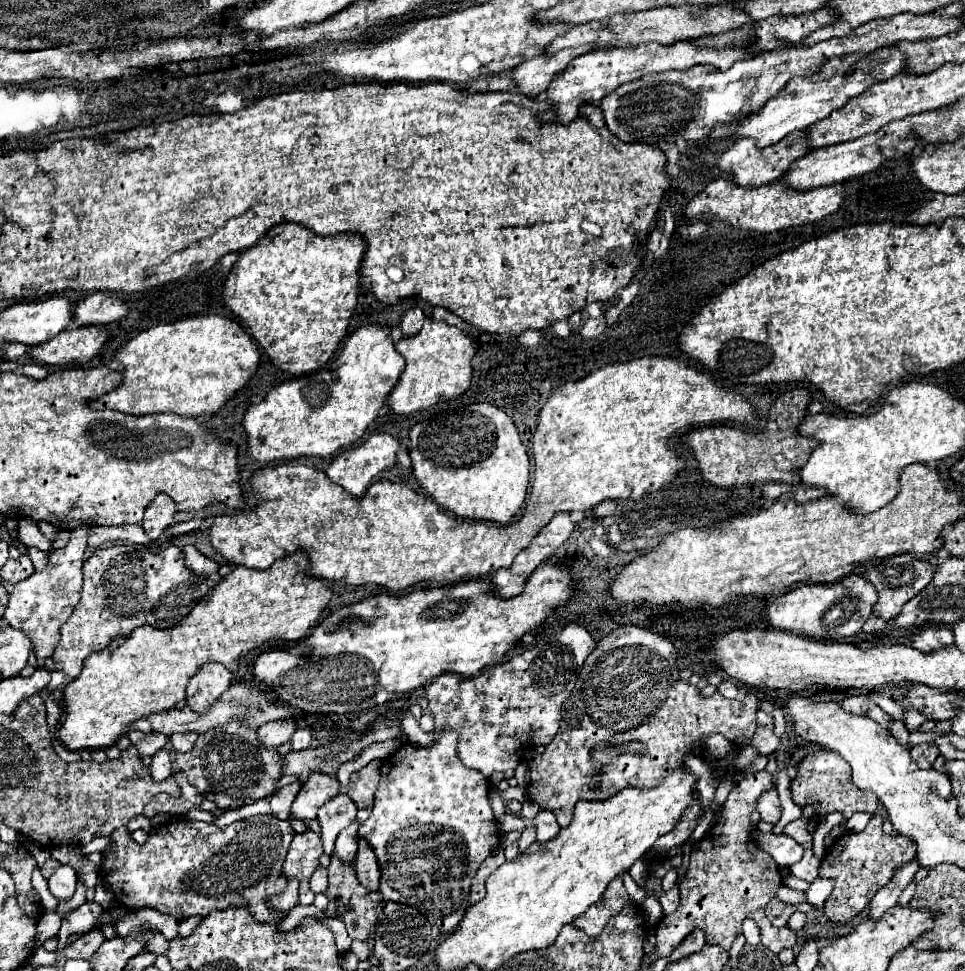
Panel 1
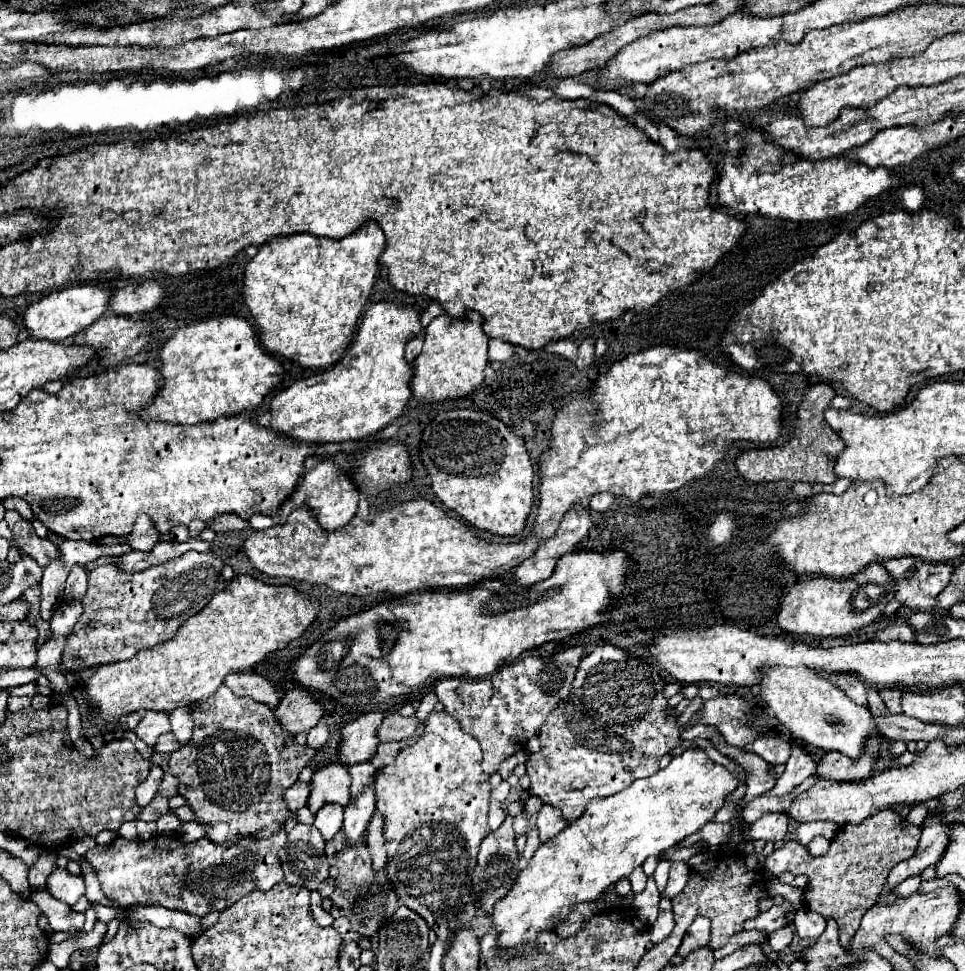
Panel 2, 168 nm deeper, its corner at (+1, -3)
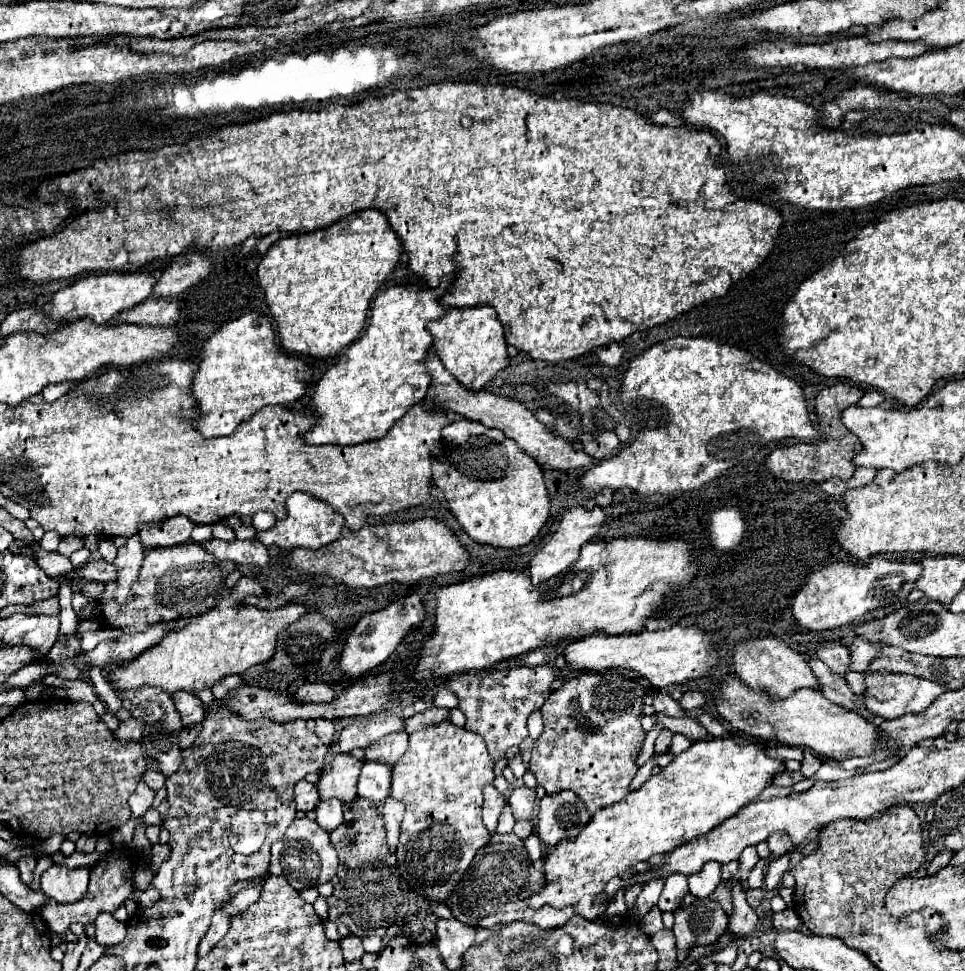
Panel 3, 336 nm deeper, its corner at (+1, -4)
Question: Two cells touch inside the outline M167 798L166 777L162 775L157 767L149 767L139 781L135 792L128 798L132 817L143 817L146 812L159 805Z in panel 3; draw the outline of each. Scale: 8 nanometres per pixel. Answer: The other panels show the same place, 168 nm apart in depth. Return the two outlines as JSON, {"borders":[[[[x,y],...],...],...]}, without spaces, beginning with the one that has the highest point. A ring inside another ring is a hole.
{"borders":[[[[149,767],[143,774],[142,780],[155,792],[156,796],[152,804],[153,809],[159,808],[159,805],[167,798],[165,775],[162,775],[157,767]]],[[[144,780],[139,781],[135,792],[128,798],[128,804],[131,808],[132,817],[143,817],[146,812],[152,808],[155,798],[155,792],[147,786]]]]}

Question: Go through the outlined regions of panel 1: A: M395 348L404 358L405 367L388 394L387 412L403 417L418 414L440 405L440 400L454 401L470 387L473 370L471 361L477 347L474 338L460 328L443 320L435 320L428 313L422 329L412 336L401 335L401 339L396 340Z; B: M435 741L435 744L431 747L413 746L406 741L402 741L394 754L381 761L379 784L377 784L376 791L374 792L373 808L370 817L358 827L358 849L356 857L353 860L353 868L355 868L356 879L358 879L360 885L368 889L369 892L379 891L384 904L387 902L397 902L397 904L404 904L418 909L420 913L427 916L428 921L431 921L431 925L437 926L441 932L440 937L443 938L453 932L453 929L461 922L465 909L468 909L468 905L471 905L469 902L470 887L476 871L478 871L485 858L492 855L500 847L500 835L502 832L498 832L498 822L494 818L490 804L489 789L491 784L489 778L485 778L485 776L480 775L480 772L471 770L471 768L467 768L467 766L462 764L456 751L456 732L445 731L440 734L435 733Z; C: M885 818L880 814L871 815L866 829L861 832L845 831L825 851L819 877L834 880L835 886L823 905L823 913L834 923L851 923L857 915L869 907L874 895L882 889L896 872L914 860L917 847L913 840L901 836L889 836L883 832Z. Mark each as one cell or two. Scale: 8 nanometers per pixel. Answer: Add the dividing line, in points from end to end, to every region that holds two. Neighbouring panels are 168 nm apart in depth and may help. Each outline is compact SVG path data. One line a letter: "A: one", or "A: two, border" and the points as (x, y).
A: one
B: two, border (358, 838), (360, 837), (367, 842), (375, 856), (379, 869), (378, 890)
C: one

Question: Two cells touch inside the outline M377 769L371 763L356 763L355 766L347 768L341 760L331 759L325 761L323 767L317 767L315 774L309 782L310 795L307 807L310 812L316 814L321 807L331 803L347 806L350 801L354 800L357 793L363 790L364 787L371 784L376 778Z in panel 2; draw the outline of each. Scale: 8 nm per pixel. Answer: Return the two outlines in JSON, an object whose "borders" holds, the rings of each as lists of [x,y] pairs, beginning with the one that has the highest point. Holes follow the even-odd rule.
{"borders":[[[[331,759],[325,761],[323,767],[317,767],[315,774],[309,782],[310,795],[307,807],[310,812],[316,814],[321,807],[331,803],[337,803],[338,805],[347,806],[350,802],[350,788],[352,783],[352,777],[349,774],[349,768],[347,764],[344,764],[341,760]]],[[[369,762],[356,763],[355,766],[349,768],[349,774],[352,777],[350,801],[353,801],[357,793],[375,780],[376,773],[377,769]]]]}

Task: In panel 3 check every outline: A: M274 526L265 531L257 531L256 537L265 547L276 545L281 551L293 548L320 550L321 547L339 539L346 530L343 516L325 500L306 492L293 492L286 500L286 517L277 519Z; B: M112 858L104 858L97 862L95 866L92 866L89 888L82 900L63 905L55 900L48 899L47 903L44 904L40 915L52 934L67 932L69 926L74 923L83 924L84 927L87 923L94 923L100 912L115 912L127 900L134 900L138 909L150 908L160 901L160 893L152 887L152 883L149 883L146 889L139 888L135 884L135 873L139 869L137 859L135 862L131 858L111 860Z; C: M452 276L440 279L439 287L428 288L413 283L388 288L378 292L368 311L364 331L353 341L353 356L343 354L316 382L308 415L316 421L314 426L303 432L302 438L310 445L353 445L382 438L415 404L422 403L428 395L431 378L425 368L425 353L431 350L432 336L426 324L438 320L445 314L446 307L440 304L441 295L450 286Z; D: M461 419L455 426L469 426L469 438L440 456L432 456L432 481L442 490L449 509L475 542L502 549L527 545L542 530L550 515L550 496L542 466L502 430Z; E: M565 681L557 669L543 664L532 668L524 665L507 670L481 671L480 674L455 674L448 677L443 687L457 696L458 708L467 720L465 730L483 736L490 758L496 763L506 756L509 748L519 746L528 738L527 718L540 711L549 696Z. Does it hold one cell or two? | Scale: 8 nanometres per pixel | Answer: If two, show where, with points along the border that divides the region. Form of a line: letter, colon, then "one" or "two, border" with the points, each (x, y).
A: one
B: one
C: one
D: one
E: one

